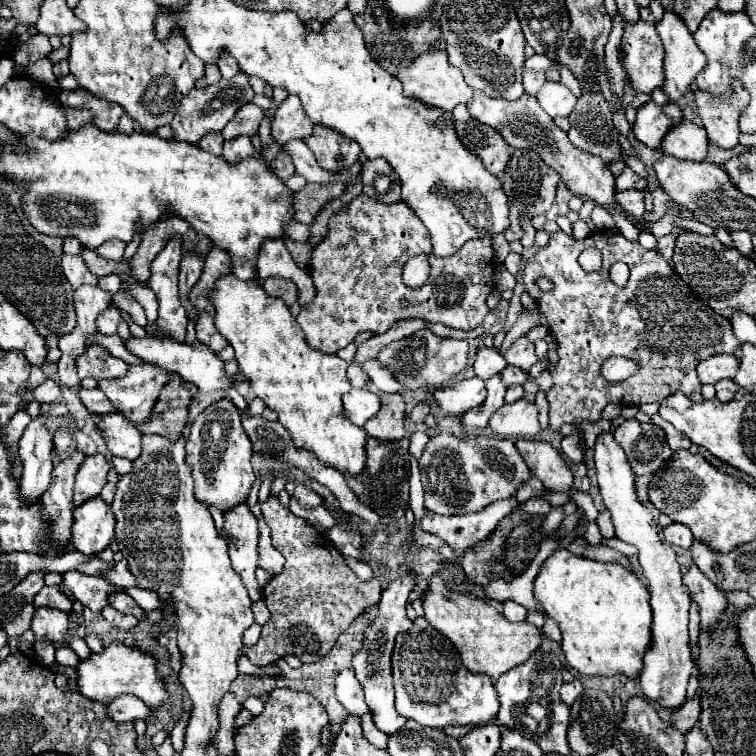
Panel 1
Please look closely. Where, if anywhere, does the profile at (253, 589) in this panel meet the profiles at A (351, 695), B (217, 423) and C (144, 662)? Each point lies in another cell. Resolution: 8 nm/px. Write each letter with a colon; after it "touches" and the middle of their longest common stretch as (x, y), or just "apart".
A: apart
B: touches (234, 507)
C: apart

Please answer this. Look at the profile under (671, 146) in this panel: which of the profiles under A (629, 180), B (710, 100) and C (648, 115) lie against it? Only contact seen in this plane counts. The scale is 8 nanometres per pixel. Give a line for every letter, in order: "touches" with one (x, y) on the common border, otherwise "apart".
A: apart
B: touches (706, 134)
C: touches (669, 131)

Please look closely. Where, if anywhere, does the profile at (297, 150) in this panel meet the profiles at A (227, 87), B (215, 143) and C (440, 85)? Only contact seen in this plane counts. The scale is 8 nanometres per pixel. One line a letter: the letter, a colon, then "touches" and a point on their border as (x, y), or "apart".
A: apart
B: apart
C: apart

